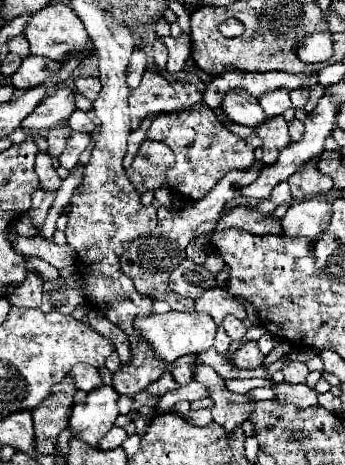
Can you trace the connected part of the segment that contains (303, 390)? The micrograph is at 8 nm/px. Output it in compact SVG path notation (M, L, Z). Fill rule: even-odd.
M276 383L274 385L275 400L280 404L294 404L298 409L310 407L318 403L318 393L308 385L290 385L290 383Z

